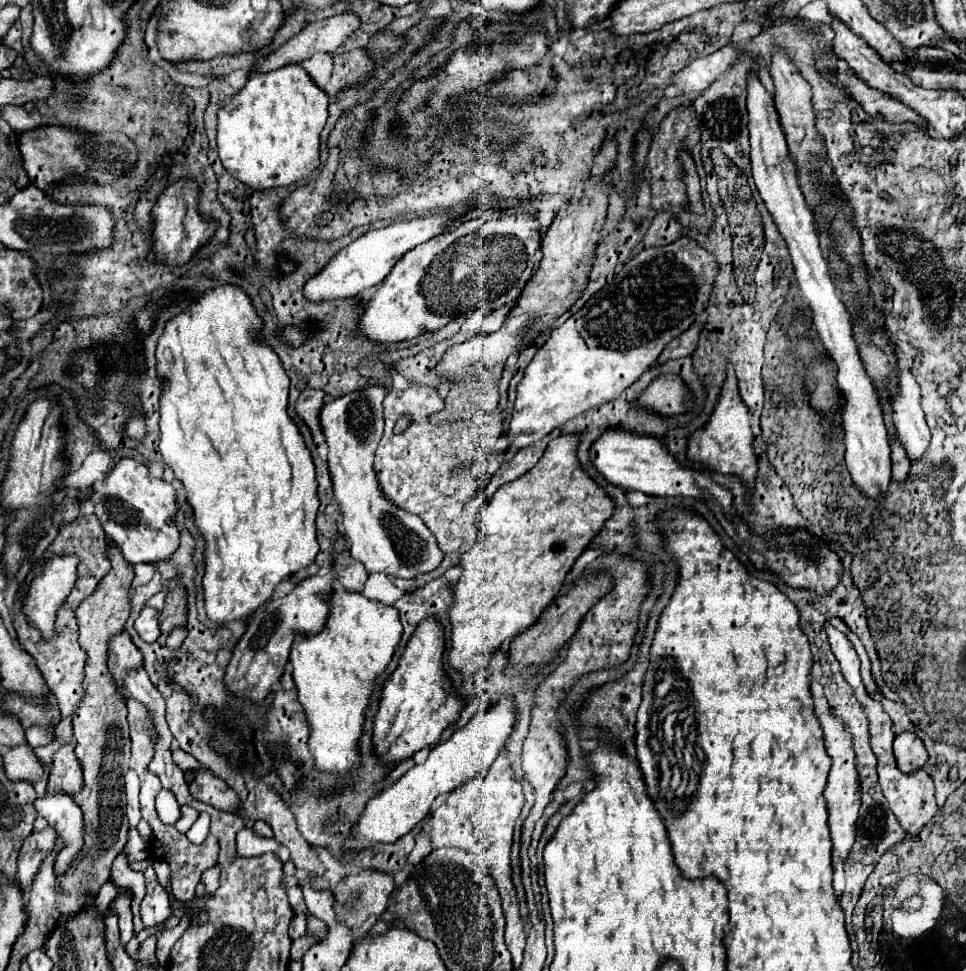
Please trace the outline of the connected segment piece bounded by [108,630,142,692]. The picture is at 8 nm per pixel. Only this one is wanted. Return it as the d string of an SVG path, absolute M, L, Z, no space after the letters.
M126 630L120 632L120 636L114 636L108 640L108 670L112 672L114 680L118 682L118 688L124 692L124 676L130 668L136 668L142 664L142 654L130 640L130 634Z

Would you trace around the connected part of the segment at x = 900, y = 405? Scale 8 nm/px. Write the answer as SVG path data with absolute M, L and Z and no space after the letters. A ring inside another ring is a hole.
M886 334L888 346L896 356L896 380L898 390L892 392L894 426L900 442L906 446L908 458L920 458L930 444L930 430L920 408L920 386L914 380L910 368L900 360L894 340Z

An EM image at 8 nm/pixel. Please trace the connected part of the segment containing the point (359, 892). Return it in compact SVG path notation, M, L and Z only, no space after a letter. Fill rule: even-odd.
M364 870L356 876L346 876L334 888L334 912L336 920L348 926L350 930L358 930L364 926L368 916L380 916L386 910L388 896L394 892L394 876L380 870Z

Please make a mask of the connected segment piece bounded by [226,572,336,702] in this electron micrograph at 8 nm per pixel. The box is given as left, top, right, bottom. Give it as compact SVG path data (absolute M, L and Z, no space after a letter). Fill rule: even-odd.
M332 572L328 576L314 576L308 580L302 580L296 584L294 592L286 594L284 598L270 600L268 606L260 608L252 620L248 622L248 628L244 636L238 640L234 654L230 658L230 664L226 668L226 686L238 696L248 696L256 702L262 702L266 694L270 692L272 684L280 680L284 666L290 656L290 646L294 640L294 632L304 632L306 636L312 636L324 628L326 616L328 616L328 604L326 598L320 594L330 594L334 590L334 578Z

